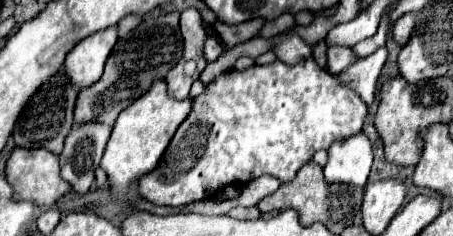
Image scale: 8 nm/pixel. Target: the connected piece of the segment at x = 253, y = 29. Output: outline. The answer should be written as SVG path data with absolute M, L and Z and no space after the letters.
M253 18L249 22L241 22L241 24L235 24L235 26L229 26L229 24L223 24L223 22L217 20L215 30L217 30L219 38L223 40L223 44L227 48L231 48L231 46L237 46L241 42L247 42L247 40L255 38L261 32L263 24L265 24L263 18Z

